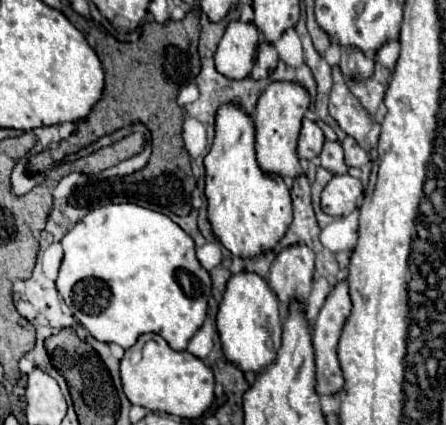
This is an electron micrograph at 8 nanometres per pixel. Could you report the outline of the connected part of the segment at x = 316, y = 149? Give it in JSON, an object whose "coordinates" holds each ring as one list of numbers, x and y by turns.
{"coordinates":[[303,119,303,129,297,143,297,155,301,159,315,159,321,153,323,143,325,143,325,137,323,137,323,131,317,127,317,123]]}

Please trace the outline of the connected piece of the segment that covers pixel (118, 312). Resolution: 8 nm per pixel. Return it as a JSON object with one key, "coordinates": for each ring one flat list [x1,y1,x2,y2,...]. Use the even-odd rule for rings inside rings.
{"coordinates":[[108,202,89,211,63,239,65,257,57,277,57,291,73,311,73,317,103,343,117,343,129,349,139,335,157,333,171,349,183,351,207,315,211,295,209,273,195,257,193,239,167,215,133,203]]}

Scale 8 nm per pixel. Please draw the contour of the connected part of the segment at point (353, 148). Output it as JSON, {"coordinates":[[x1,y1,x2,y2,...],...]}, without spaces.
{"coordinates":[[347,137,341,145,343,145,343,151,345,151,345,163,349,167,363,167,369,161,367,153,355,143,355,139]]}

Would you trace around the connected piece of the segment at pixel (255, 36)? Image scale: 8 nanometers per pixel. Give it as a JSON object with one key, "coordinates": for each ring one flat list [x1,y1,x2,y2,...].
{"coordinates":[[231,21,217,51,215,67,227,79,247,79,253,63,257,61,257,47,261,33,255,25,243,21]]}

